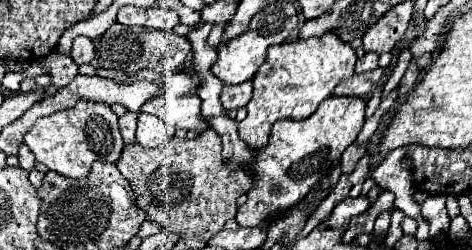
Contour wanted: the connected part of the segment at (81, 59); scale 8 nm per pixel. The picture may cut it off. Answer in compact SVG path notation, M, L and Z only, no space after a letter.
M77 36L73 40L73 48L71 48L71 58L75 60L75 64L91 64L95 58L95 44L85 38L85 36Z

